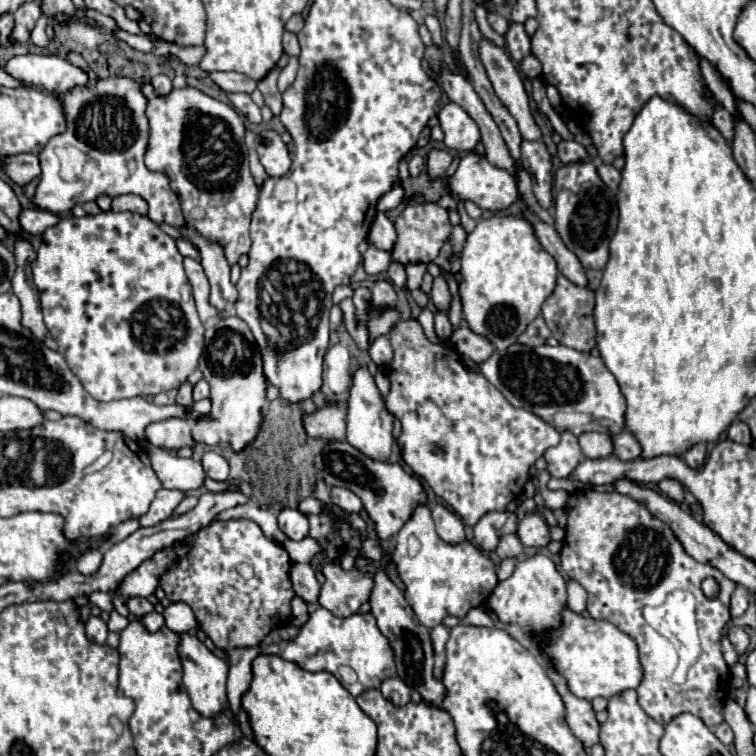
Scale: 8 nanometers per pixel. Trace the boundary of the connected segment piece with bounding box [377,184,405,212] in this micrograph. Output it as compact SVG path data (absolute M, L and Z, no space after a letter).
M397 184L391 192L387 192L385 196L381 196L381 200L377 202L377 210L381 210L381 212L387 212L387 210L391 210L391 208L395 208L395 206L399 206L399 202L403 200L403 188L401 188L401 184Z

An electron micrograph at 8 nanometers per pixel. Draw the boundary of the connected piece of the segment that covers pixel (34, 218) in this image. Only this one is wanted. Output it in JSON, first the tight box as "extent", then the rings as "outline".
{"extent":[19,210,73,234],"outline":[[[23,210],[21,216],[19,216],[19,222],[21,222],[21,228],[29,234],[43,234],[45,228],[53,226],[57,220],[61,218],[72,218],[73,214],[69,212],[66,215],[55,216],[47,210]]]}

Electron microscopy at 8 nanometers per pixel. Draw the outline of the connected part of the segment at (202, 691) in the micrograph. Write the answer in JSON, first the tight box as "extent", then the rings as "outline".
{"extent":[179,634,229,718],"outline":[[[181,634],[179,656],[181,656],[181,664],[183,664],[183,684],[187,688],[193,708],[205,718],[217,718],[219,714],[229,712],[229,700],[227,700],[229,664],[223,662],[221,658],[217,658],[213,652],[207,650],[207,646],[203,642],[199,642],[195,636],[189,636],[189,634]]]}

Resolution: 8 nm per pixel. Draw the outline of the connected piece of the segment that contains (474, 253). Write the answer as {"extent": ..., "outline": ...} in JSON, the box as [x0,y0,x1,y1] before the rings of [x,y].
{"extent":[455,216,557,350],"outline":[[[491,216],[477,222],[475,230],[467,236],[463,254],[461,254],[461,272],[455,274],[459,282],[459,294],[463,302],[467,326],[493,342],[497,350],[505,350],[517,342],[517,336],[527,328],[527,324],[539,316],[543,302],[553,294],[557,280],[557,264],[545,248],[541,248],[535,228],[529,220],[519,216]]]}

